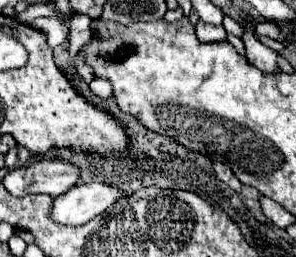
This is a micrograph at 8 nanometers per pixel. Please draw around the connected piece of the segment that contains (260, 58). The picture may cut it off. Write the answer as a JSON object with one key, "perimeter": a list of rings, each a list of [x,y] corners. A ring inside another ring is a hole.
{"perimeter":[[[242,17],[244,21],[248,21],[248,27],[246,27],[246,33],[242,37],[244,45],[246,45],[246,57],[248,57],[248,63],[252,63],[254,67],[258,67],[262,73],[266,75],[274,75],[280,71],[278,67],[278,53],[274,49],[268,49],[266,45],[262,45],[256,37],[254,37],[254,31],[252,31],[252,19],[250,17]]]}

